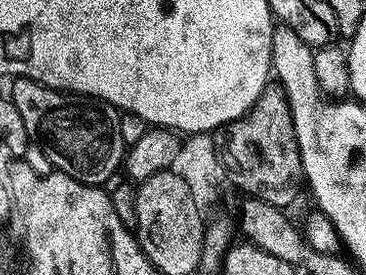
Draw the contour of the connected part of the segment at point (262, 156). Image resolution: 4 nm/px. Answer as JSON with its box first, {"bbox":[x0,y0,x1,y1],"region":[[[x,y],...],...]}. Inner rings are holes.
{"bbox":[220,84,303,207],"region":[[[270,84],[261,93],[245,116],[224,130],[225,142],[220,142],[220,161],[228,180],[242,189],[241,193],[258,197],[269,204],[288,207],[303,189],[301,152],[293,134],[293,120],[285,91],[280,84]]]}

